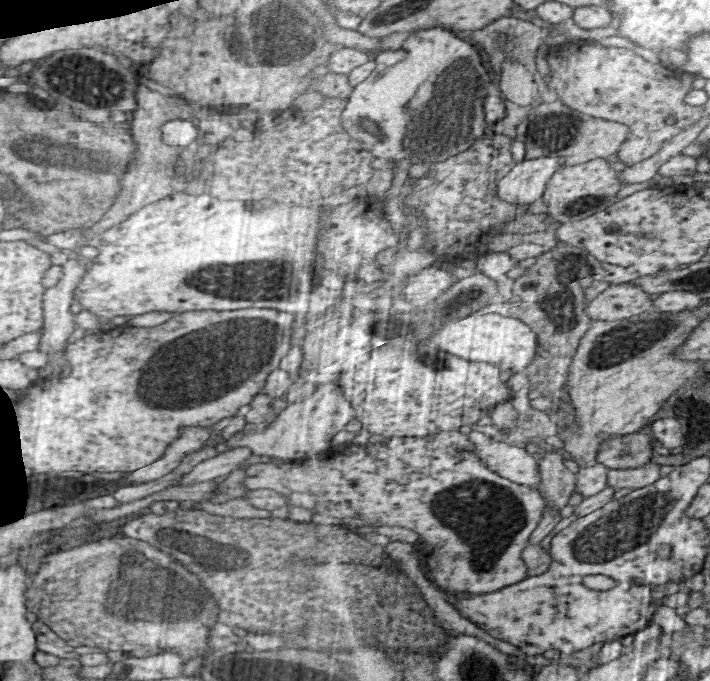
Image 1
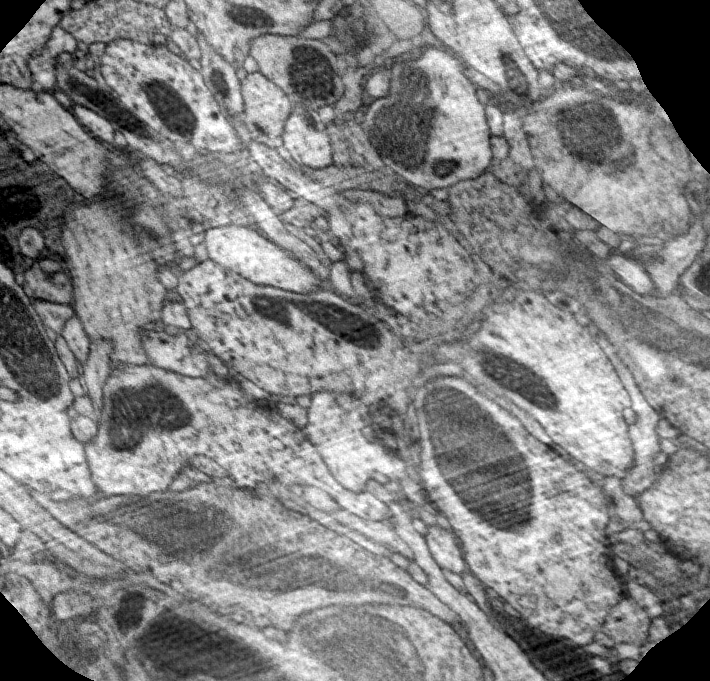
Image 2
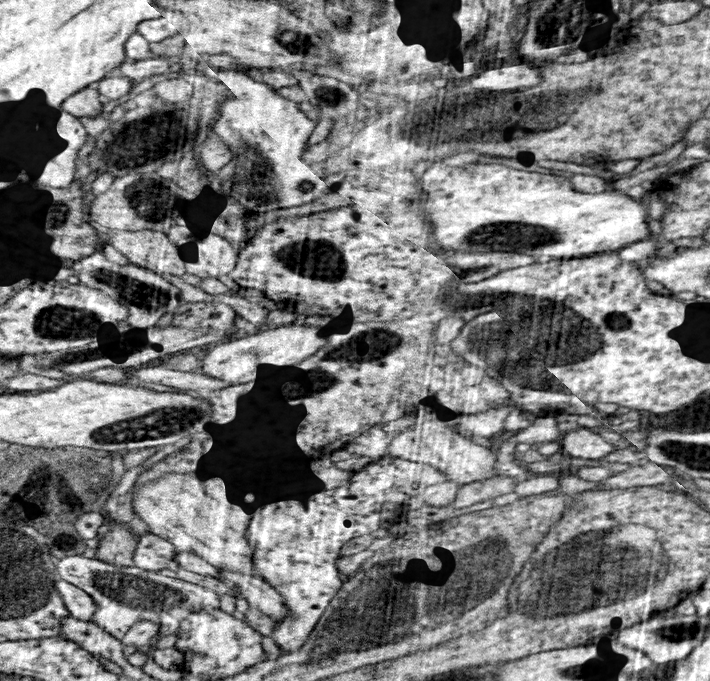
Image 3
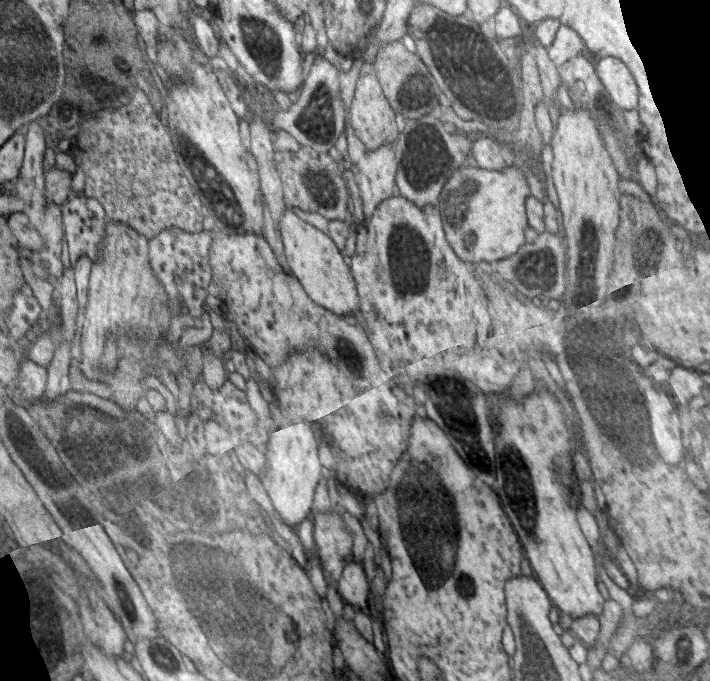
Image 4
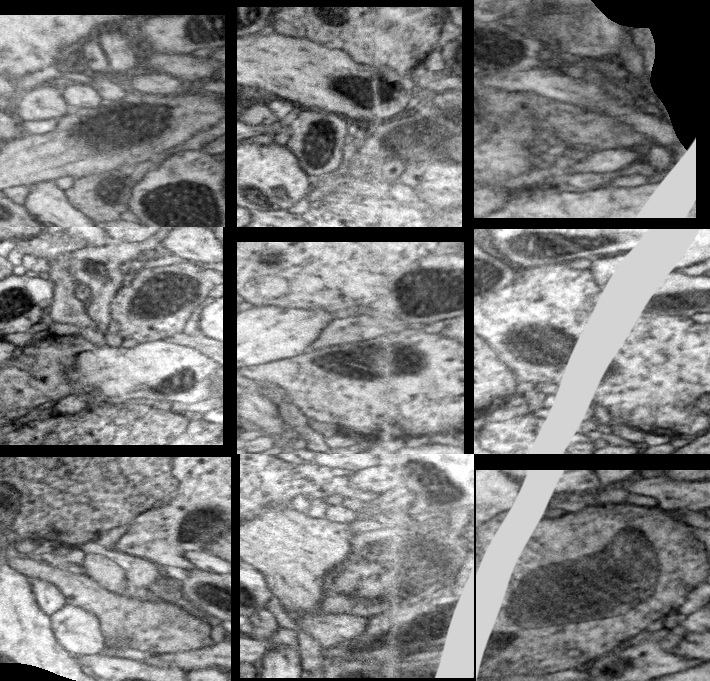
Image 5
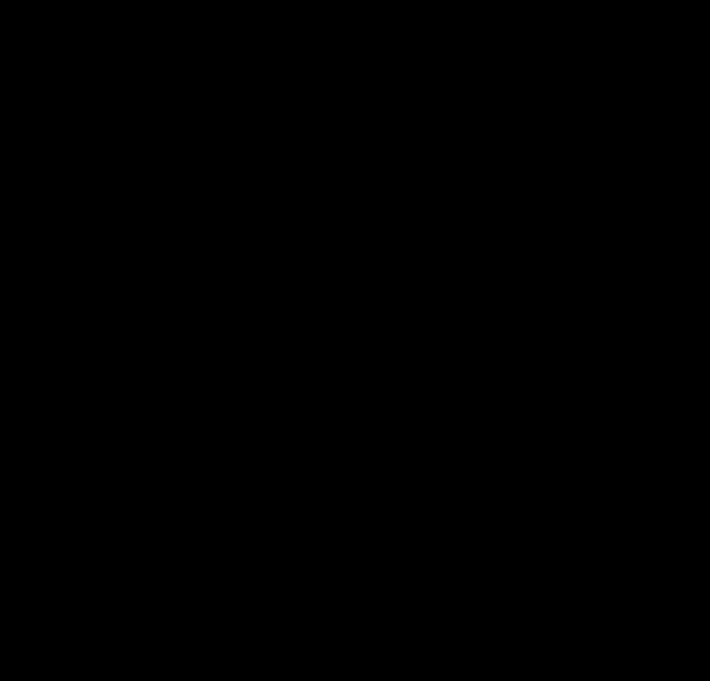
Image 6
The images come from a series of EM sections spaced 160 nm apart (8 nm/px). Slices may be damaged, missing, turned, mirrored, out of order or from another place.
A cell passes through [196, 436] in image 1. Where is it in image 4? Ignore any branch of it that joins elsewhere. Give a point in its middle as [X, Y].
[353, 586]

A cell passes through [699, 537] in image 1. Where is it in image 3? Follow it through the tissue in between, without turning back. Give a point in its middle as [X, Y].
[214, 644]

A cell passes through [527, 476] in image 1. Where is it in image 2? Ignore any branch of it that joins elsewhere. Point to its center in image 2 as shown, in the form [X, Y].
[174, 353]

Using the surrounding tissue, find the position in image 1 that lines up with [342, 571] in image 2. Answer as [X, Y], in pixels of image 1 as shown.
[227, 548]

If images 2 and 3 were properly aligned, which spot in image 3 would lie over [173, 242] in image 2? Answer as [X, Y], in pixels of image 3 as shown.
[171, 413]

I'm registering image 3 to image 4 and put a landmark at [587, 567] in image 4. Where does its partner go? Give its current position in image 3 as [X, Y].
[630, 198]

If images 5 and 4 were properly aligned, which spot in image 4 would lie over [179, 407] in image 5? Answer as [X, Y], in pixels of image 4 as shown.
[212, 232]

